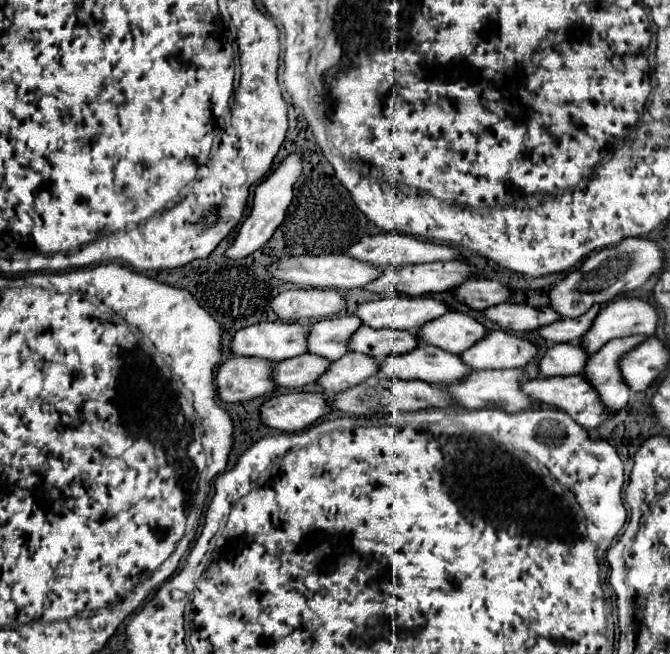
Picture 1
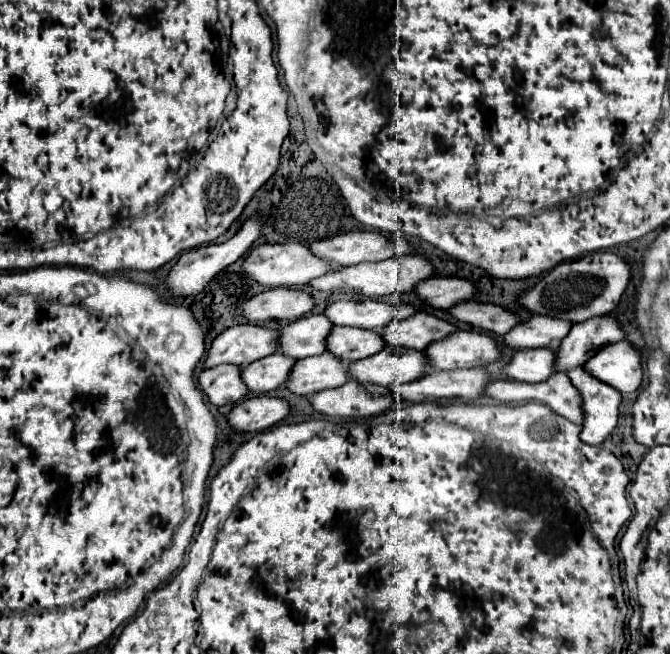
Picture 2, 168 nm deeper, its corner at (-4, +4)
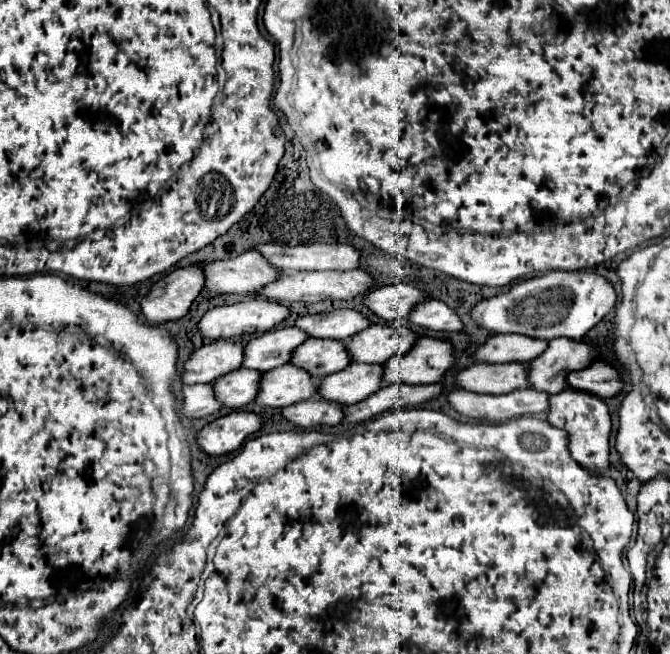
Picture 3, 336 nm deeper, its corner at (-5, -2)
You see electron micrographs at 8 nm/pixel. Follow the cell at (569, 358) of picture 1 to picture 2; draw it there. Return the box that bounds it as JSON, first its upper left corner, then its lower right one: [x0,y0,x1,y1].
[504,347,556,381]

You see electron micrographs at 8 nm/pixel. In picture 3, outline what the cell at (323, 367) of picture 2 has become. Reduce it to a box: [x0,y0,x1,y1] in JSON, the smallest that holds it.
[255,363,317,407]

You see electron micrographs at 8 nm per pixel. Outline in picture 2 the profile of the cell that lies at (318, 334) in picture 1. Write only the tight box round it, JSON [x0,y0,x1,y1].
[280,313,332,359]

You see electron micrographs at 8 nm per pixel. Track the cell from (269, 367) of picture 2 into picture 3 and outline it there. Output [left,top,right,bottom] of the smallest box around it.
[213,369,261,409]

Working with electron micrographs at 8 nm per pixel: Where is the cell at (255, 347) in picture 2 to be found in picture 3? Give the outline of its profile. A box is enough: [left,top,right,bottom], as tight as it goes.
[183,341,243,385]

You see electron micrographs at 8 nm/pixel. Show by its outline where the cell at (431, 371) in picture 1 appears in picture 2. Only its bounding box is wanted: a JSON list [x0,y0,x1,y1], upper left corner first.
[350,347,428,385]

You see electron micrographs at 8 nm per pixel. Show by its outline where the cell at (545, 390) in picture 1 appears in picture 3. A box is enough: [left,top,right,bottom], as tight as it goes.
[447,389,549,421]

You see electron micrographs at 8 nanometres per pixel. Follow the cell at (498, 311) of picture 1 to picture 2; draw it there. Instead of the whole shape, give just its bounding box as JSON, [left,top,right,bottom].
[450,301,522,335]

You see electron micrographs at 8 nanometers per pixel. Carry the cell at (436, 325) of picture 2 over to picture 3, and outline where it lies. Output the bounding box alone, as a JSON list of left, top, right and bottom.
[345,325,417,363]

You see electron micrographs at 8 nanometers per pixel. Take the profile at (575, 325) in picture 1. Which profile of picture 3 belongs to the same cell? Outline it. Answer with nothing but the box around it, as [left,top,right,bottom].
[475,335,547,363]

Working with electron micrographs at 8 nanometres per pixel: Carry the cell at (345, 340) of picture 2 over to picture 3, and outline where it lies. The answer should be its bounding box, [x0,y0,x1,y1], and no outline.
[291,339,351,377]

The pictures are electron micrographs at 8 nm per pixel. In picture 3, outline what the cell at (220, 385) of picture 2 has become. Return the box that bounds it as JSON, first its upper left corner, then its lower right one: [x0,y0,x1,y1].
[181,385,221,419]

